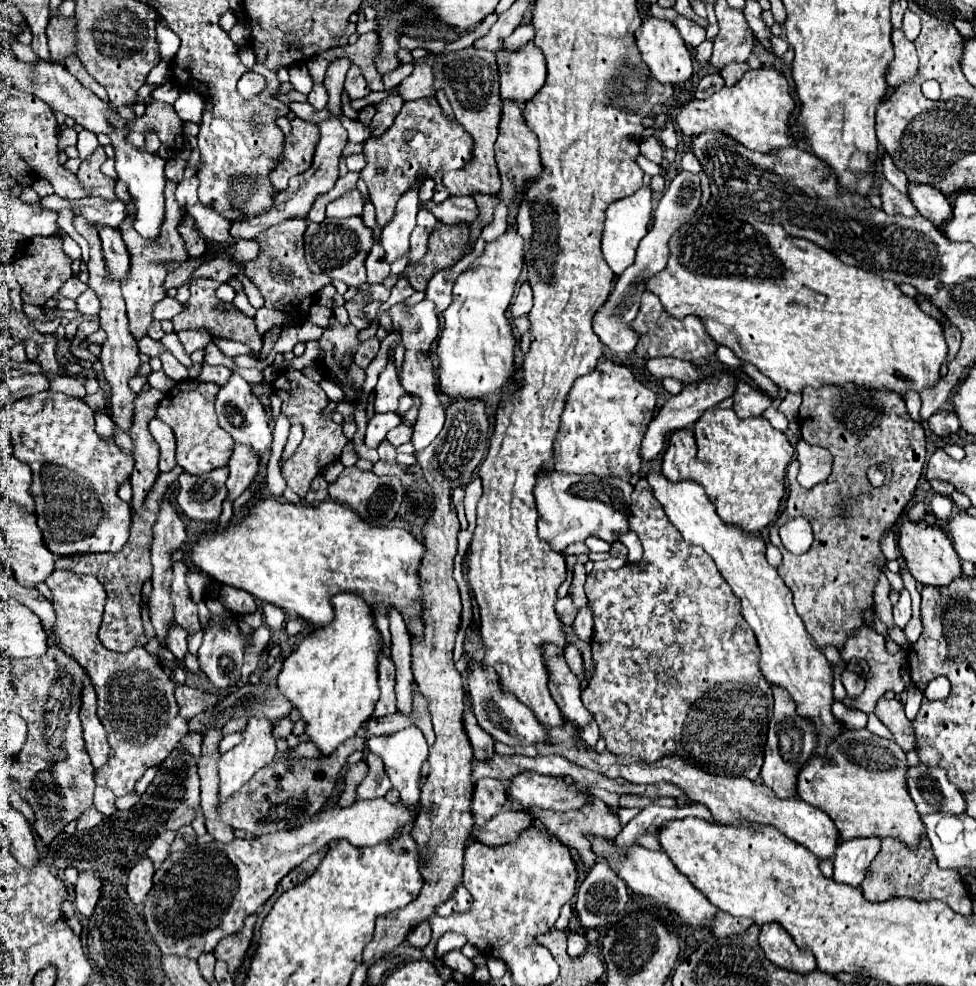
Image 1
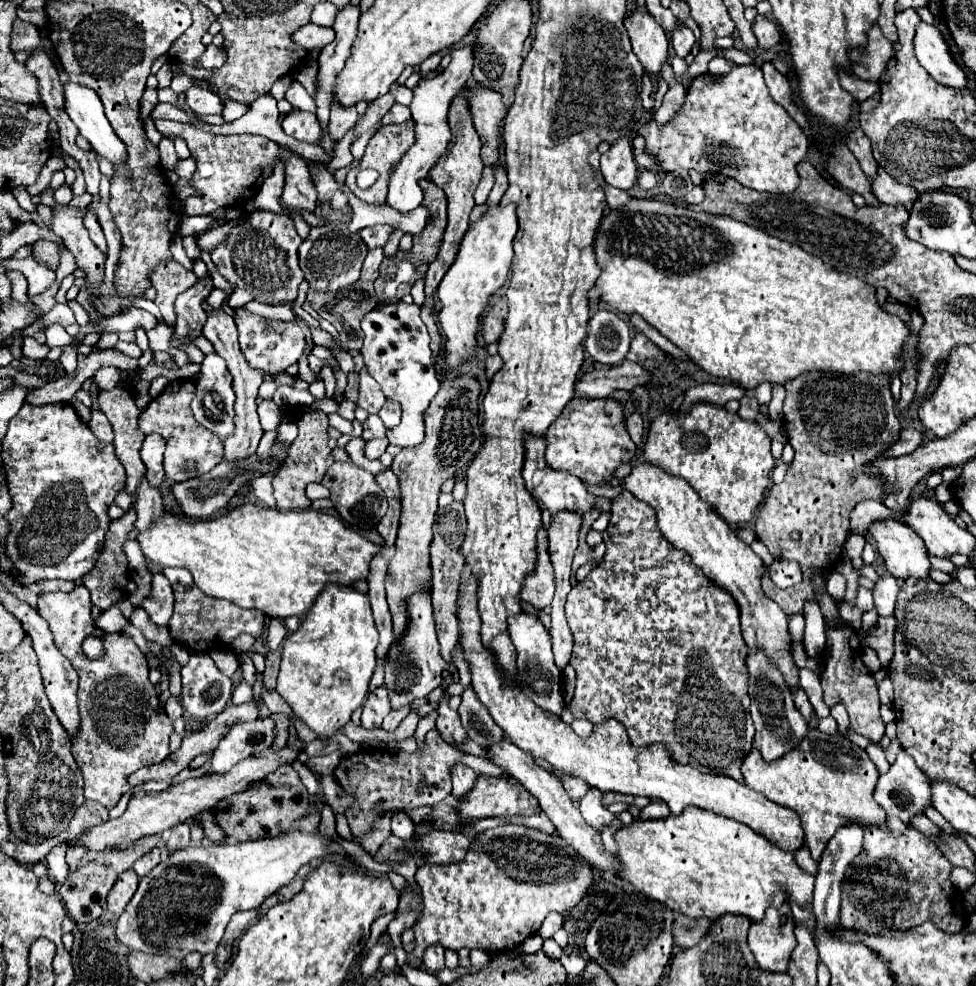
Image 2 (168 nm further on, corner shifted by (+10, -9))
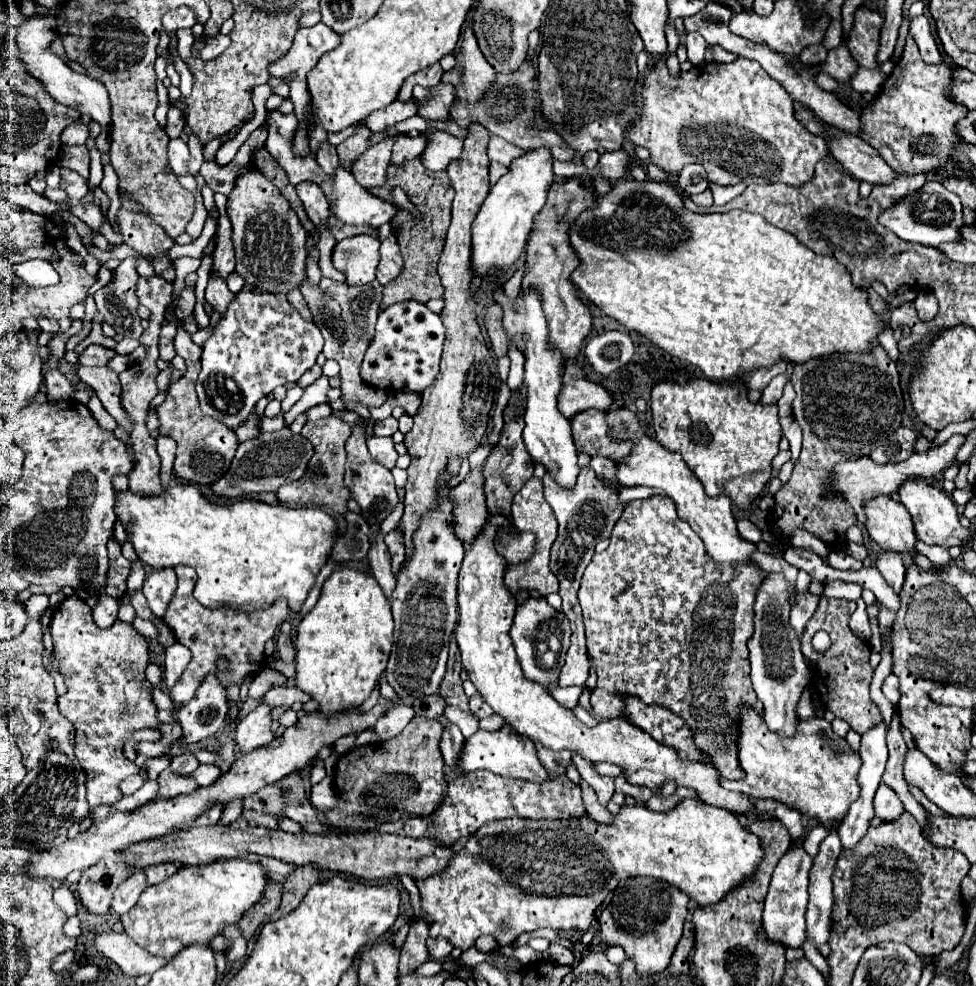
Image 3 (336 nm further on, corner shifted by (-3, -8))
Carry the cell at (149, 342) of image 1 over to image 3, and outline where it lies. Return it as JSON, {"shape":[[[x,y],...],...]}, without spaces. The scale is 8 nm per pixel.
{"shape":[[[49,368],[45,372],[45,396],[47,400],[67,400],[73,396],[75,388],[69,378],[65,378],[57,368]]]}

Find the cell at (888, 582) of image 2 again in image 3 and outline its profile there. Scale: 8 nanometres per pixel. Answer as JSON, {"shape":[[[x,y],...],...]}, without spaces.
{"shape":[[[883,552],[877,556],[877,570],[883,574],[887,584],[895,590],[895,594],[899,594],[905,582],[905,572],[907,572],[903,558],[897,556],[895,552]]]}

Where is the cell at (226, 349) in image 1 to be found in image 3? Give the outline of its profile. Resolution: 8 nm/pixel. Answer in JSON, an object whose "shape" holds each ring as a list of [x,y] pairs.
{"shape":[[[185,288],[179,296],[179,302],[177,302],[177,310],[175,310],[175,316],[177,316],[177,336],[173,340],[175,344],[175,352],[179,356],[185,358],[187,362],[187,372],[183,378],[179,378],[177,382],[173,382],[167,390],[167,396],[165,396],[165,402],[157,406],[157,416],[159,416],[159,432],[165,434],[165,436],[171,436],[175,442],[177,442],[177,458],[175,458],[175,474],[191,484],[197,484],[197,486],[207,486],[207,484],[213,484],[213,480],[219,480],[225,470],[229,468],[233,456],[235,456],[235,450],[239,446],[237,442],[237,436],[233,430],[225,428],[225,424],[221,424],[219,420],[213,420],[209,416],[205,416],[199,408],[199,400],[197,400],[197,392],[195,392],[195,382],[197,382],[197,376],[199,376],[199,370],[201,370],[201,346],[197,346],[193,340],[191,340],[191,334],[183,328],[183,320],[187,318],[187,314],[193,312],[193,306],[195,306],[195,292],[193,288]]]}

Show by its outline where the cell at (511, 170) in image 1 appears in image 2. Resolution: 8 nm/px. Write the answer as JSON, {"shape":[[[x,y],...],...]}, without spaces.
{"shape":[[[470,83],[466,85],[466,91],[468,91],[468,107],[472,113],[472,121],[482,141],[480,157],[484,165],[496,167],[500,163],[498,127],[504,121],[508,107],[502,103],[500,93],[496,93],[494,89],[484,89],[484,85]]]}

